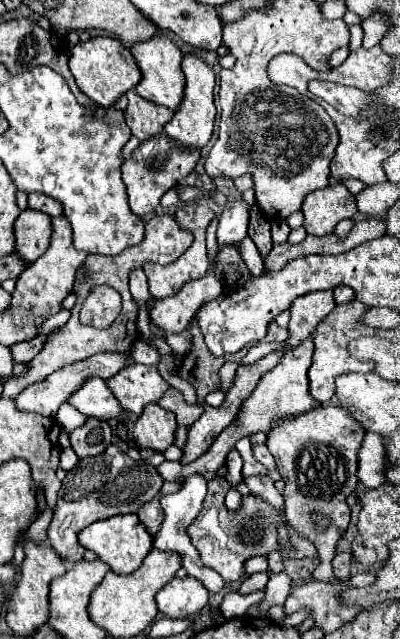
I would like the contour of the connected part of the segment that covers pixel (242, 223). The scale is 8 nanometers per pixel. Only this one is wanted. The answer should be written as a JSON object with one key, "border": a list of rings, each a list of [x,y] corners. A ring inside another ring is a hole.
{"border":[[[244,200],[232,202],[228,208],[224,208],[216,232],[218,244],[238,244],[248,232],[248,216],[250,214]]]}

